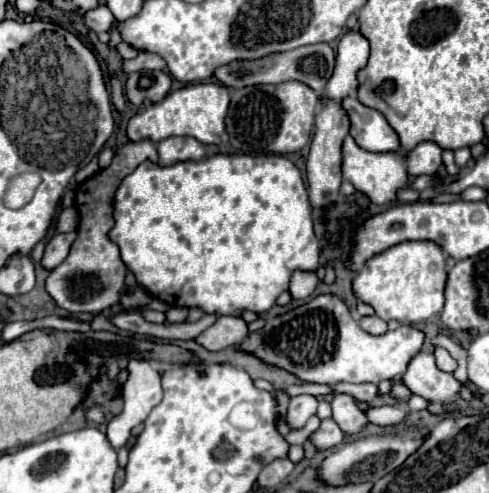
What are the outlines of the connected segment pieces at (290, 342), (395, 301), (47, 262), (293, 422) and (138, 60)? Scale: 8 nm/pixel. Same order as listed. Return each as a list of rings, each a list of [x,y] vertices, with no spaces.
[[[319,295],[309,303],[287,311],[241,343],[243,351],[255,353],[267,363],[283,367],[307,383],[381,383],[407,371],[409,361],[423,349],[423,331],[401,325],[385,335],[369,335],[351,317],[347,305],[335,295]]]
[[[405,241],[365,261],[353,279],[353,293],[363,303],[371,305],[385,321],[397,319],[401,323],[417,323],[429,321],[443,309],[445,281],[447,271],[441,247],[431,241]]]
[[[57,233],[49,241],[49,245],[45,247],[45,255],[43,255],[43,261],[41,263],[47,269],[55,269],[57,265],[61,265],[67,259],[73,241],[75,241],[75,233]]]
[[[299,395],[289,401],[285,421],[289,429],[301,429],[307,423],[307,419],[315,415],[315,411],[317,411],[317,399],[311,395]]]
[[[141,51],[135,59],[123,61],[123,73],[135,73],[141,69],[163,69],[163,67],[165,67],[165,63],[159,55],[145,53],[145,51]]]

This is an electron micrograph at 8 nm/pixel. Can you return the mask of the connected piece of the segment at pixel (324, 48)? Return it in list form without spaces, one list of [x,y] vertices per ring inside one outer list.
[[[317,43],[317,45],[307,45],[307,47],[297,47],[295,51],[279,53],[279,55],[267,55],[267,59],[257,59],[257,61],[239,61],[239,63],[229,63],[227,67],[219,67],[215,71],[215,77],[225,85],[225,87],[247,87],[247,85],[259,85],[259,83],[283,83],[287,79],[295,79],[301,83],[307,83],[313,91],[321,93],[331,79],[335,69],[335,53],[327,43]]]

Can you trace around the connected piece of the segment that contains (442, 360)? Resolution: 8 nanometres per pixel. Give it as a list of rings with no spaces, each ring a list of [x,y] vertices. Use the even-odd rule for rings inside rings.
[[[435,347],[435,361],[437,361],[437,367],[439,367],[441,371],[447,371],[447,373],[453,373],[453,371],[455,371],[455,361],[453,361],[453,357],[447,353],[447,349]]]

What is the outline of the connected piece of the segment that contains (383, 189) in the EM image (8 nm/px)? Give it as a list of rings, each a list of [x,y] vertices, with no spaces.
[[[347,135],[343,139],[343,147],[341,147],[341,153],[343,153],[343,161],[341,161],[341,169],[343,169],[343,179],[347,179],[357,191],[365,193],[371,203],[377,203],[377,205],[385,205],[389,201],[395,201],[395,195],[401,187],[407,185],[407,167],[405,167],[405,161],[399,159],[399,155],[391,155],[391,153],[369,153],[369,151],[363,151],[351,135]]]

